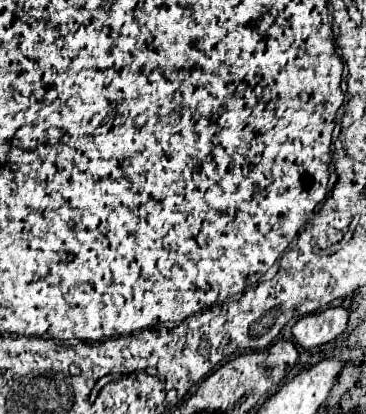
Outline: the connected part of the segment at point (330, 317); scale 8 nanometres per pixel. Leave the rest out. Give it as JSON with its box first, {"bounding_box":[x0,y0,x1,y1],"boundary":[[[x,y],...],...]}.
{"bounding_box":[292,308,348,348],"boundary":[[[328,308],[300,318],[292,326],[292,334],[302,348],[314,348],[334,340],[346,328],[346,324],[348,324],[346,308]]]}

